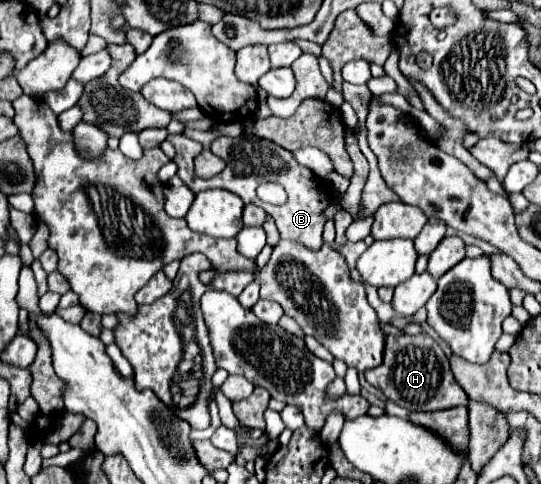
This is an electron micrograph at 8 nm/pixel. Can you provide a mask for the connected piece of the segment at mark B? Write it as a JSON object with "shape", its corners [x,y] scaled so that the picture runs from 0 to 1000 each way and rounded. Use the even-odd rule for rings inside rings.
{"shape":[[[311,279],[307,287],[325,308],[322,337],[329,341],[333,370],[359,399],[381,395],[381,390],[418,390],[418,395],[429,395],[429,399],[444,403],[451,419],[470,419],[470,424],[484,428],[495,444],[503,444],[503,452],[510,457],[510,469],[514,469],[521,494],[547,498],[547,502],[555,502],[555,506],[562,506],[566,514],[577,514],[577,519],[591,514],[591,506],[595,506],[595,469],[603,461],[599,432],[610,424],[614,407],[610,407],[606,386],[591,370],[584,370],[584,362],[569,345],[547,337],[543,320],[532,308],[525,308],[525,304],[518,304],[518,300],[510,300],[510,295],[495,291],[495,287],[481,287],[473,279],[470,283],[466,279],[407,283],[407,287],[399,287],[392,295],[388,308],[392,308],[396,320],[403,320],[403,324],[410,324],[418,333],[418,349],[407,362],[392,366],[392,370],[370,370],[359,357],[359,337],[355,333],[359,333],[362,320],[373,316],[373,300],[366,291],[355,291],[355,287],[340,283],[340,279]],[[495,374],[518,378],[529,390],[529,399],[532,399],[532,419],[529,424],[521,424],[521,428],[495,424],[495,419],[484,419],[473,407],[473,386],[481,378],[495,378]]]}

